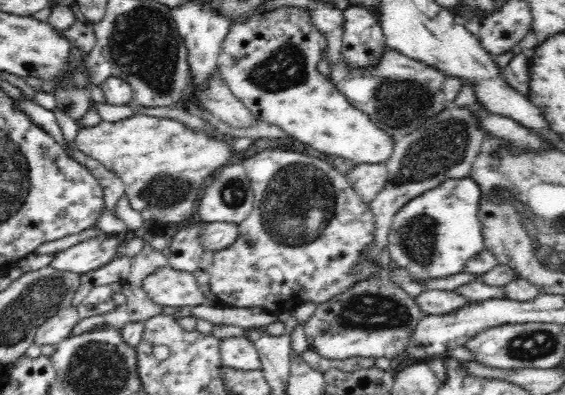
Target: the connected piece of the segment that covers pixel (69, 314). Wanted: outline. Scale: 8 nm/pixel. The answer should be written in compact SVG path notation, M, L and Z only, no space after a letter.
M70 305L58 310L54 316L51 316L44 324L40 325L35 334L34 343L40 346L59 343L61 340L68 338L68 335L70 335L77 322L80 322L80 319L80 313L78 313L76 306Z

